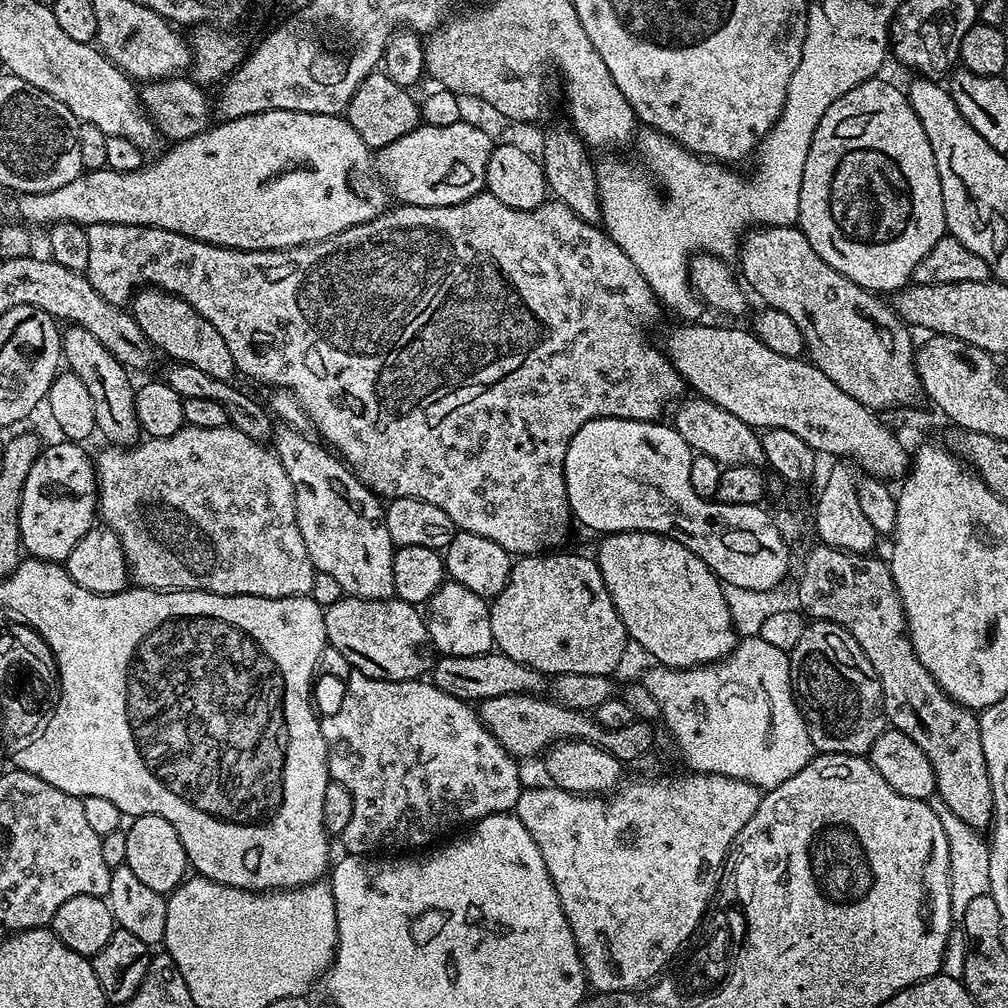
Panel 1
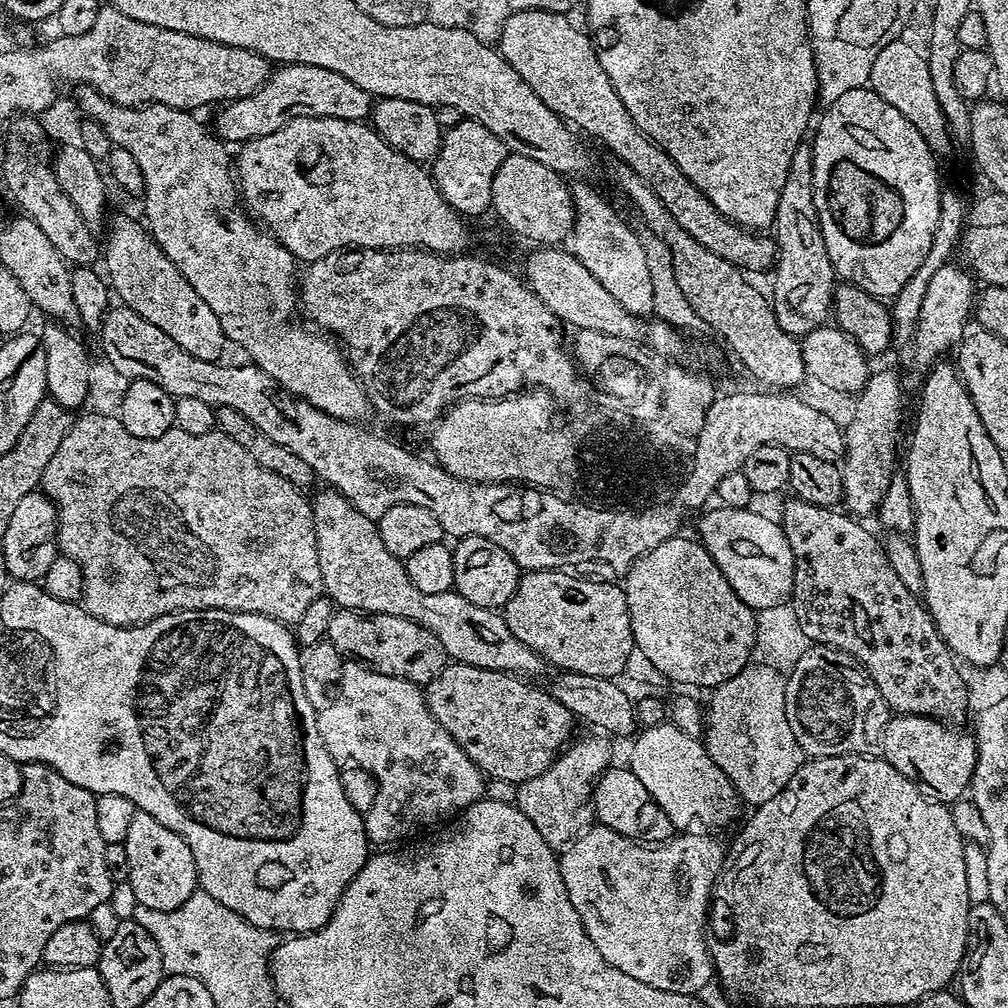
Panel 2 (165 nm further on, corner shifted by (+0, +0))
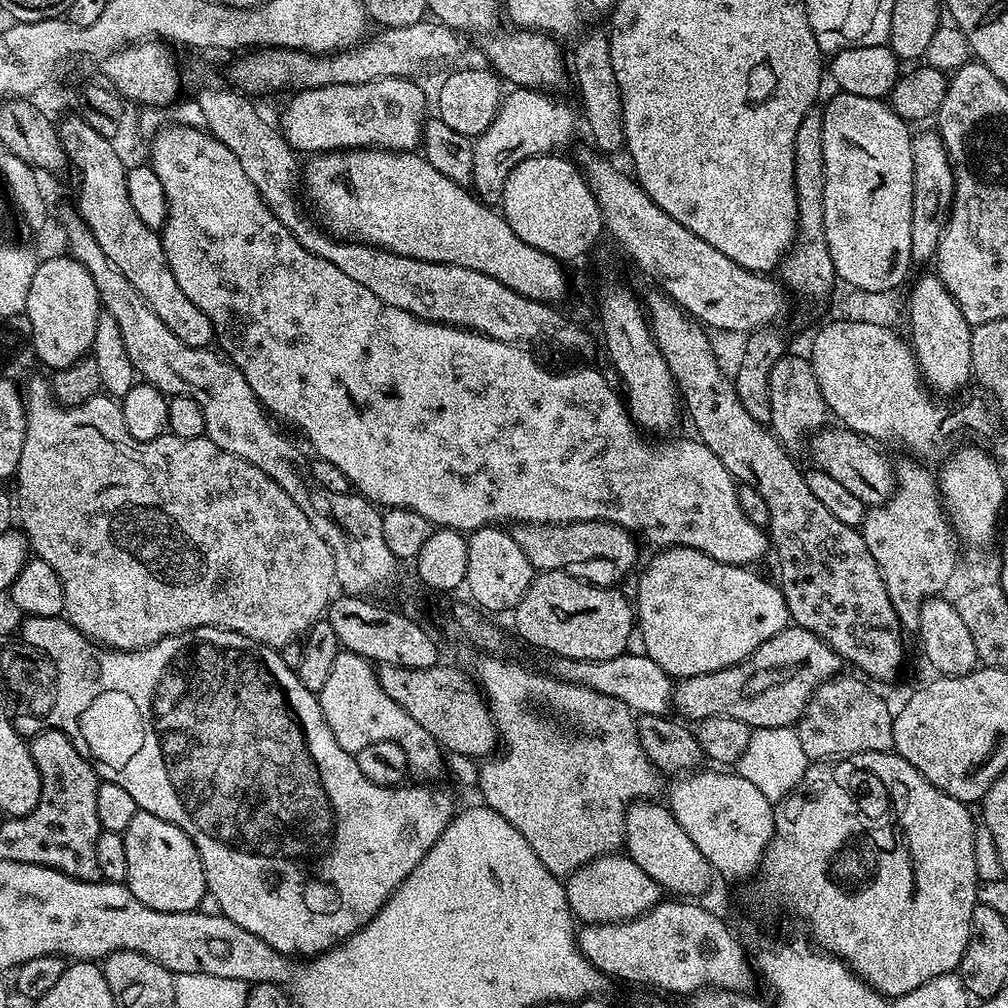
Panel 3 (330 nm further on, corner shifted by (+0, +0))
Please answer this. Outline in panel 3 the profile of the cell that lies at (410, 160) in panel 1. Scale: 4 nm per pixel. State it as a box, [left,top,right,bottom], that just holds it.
[471,86,578,206]

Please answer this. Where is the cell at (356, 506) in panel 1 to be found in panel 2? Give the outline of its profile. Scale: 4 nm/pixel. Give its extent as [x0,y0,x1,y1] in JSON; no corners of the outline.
[310,487,546,674]

